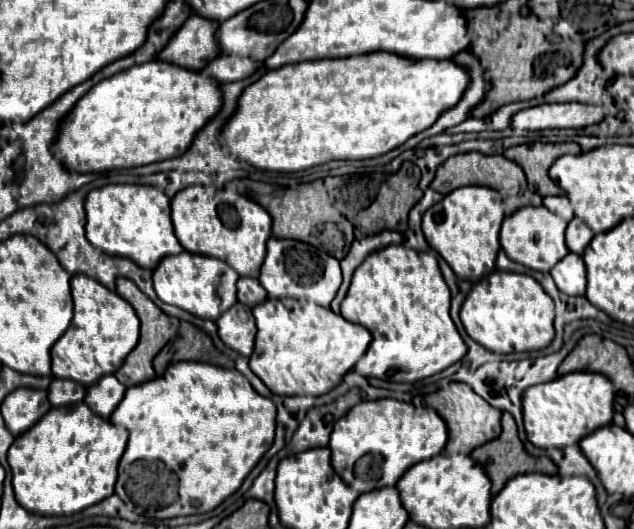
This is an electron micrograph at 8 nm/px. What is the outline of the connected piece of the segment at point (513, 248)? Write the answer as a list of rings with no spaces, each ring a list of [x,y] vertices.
[[[525,206],[503,220],[501,248],[511,260],[531,270],[549,272],[559,260],[563,260],[569,254],[569,248],[565,244],[565,228],[567,222],[557,214],[549,212],[545,206]]]

